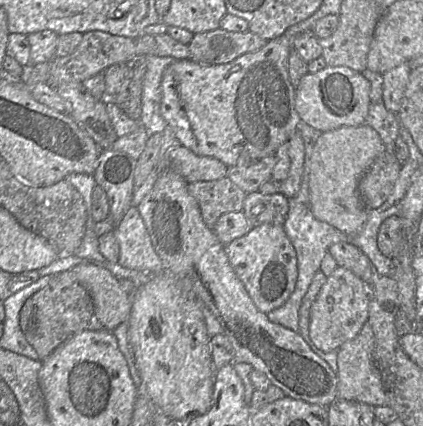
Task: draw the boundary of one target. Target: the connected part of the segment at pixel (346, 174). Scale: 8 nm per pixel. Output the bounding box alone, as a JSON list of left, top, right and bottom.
[309,123,385,235]

